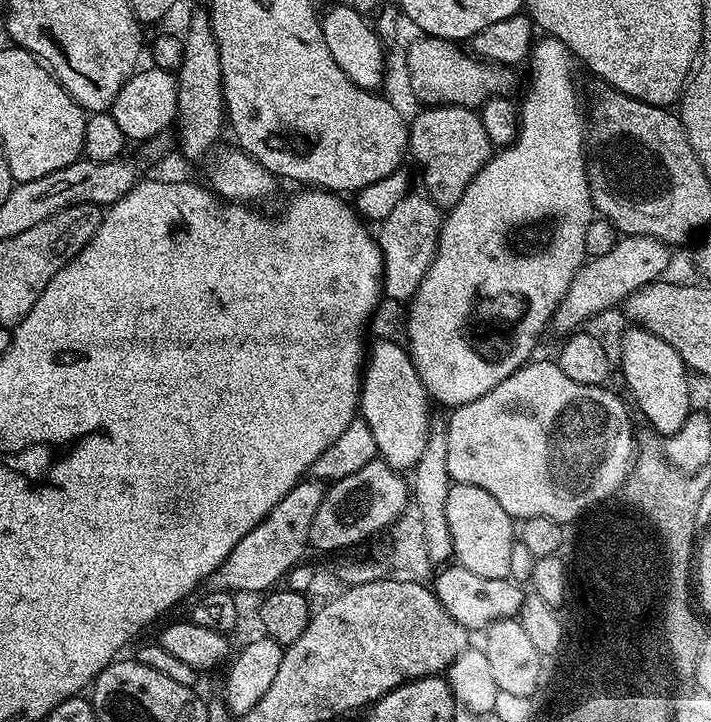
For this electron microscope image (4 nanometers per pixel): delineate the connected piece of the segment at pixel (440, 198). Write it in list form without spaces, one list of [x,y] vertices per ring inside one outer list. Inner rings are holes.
[[[453,104],[424,106],[408,125],[408,152],[424,167],[424,188],[429,200],[441,210],[450,210],[466,194],[466,186],[474,182],[486,162],[494,155],[490,137],[482,126],[475,108]]]

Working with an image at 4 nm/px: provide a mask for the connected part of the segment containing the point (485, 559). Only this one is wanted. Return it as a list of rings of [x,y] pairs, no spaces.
[[[453,483],[450,494],[446,494],[446,526],[450,526],[450,542],[452,543],[452,554],[455,563],[462,565],[466,570],[474,570],[474,574],[482,574],[482,578],[498,578],[499,580],[509,579],[510,550],[514,543],[514,517],[510,514],[506,514],[506,510],[502,510],[502,505],[494,499],[494,494],[482,490],[482,486]]]

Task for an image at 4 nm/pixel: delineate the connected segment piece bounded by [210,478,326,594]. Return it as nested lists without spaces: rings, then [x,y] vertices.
[[[305,478],[295,484],[290,494],[286,494],[286,498],[282,498],[282,502],[278,502],[278,506],[274,506],[274,510],[270,510],[270,514],[266,514],[266,518],[262,518],[262,522],[258,522],[258,526],[254,526],[238,546],[234,546],[234,550],[230,550],[220,571],[210,578],[211,583],[233,594],[264,594],[275,589],[287,577],[289,570],[305,559],[304,551],[310,548],[310,526],[314,522],[314,514],[318,514],[325,491],[325,485],[315,478]]]

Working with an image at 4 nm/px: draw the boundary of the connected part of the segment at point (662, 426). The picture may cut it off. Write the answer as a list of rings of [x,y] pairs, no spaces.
[[[639,326],[629,327],[629,332],[618,340],[618,372],[624,375],[624,384],[640,412],[651,427],[662,435],[674,435],[682,430],[683,423],[693,411],[692,396],[688,393],[690,369],[682,362],[678,350],[670,342],[662,342],[658,334]]]

